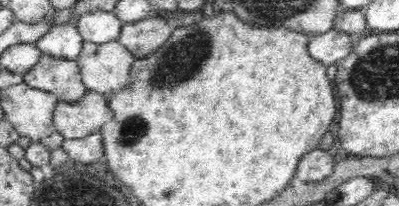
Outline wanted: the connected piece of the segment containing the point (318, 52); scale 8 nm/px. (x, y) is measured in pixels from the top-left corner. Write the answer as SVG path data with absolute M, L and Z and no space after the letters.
M331 28L325 33L312 35L308 51L311 57L329 66L346 58L365 34L366 32L341 33Z

